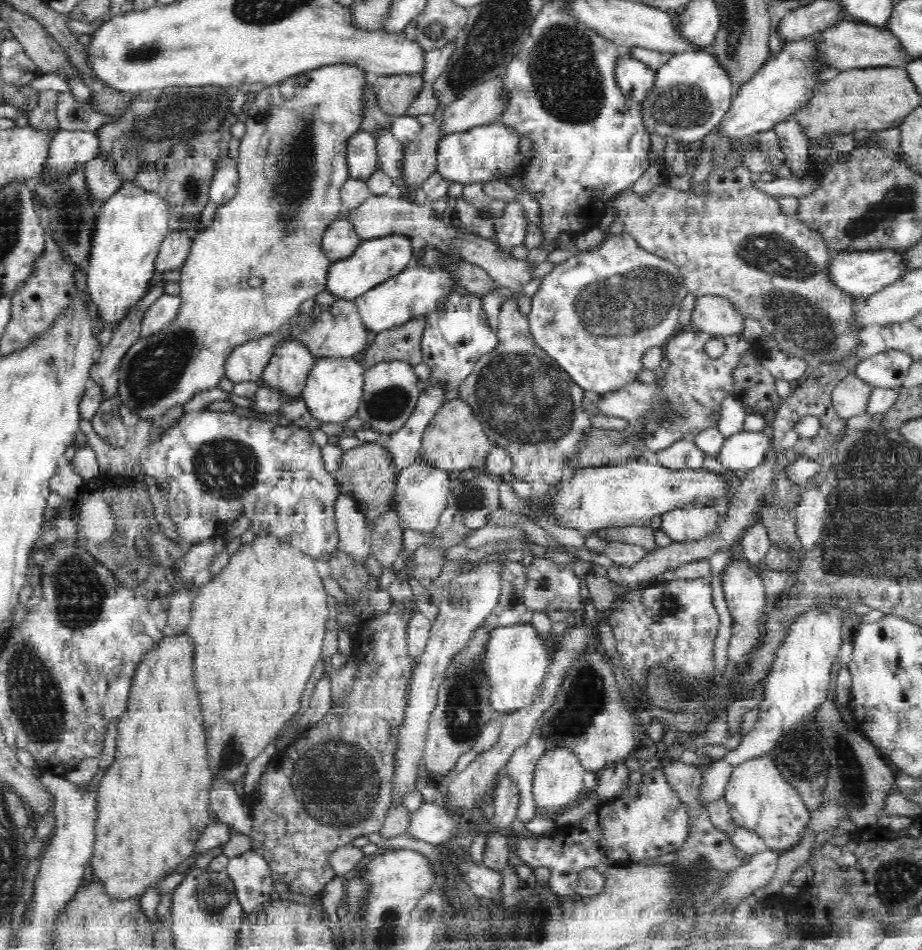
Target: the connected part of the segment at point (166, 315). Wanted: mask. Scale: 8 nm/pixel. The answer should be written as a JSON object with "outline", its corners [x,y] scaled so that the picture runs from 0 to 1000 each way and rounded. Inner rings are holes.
{"outline":[[[178,308],[158,322],[154,328],[154,337],[151,340],[153,354],[164,354],[179,343],[182,343],[194,328],[196,321],[195,311]]]}

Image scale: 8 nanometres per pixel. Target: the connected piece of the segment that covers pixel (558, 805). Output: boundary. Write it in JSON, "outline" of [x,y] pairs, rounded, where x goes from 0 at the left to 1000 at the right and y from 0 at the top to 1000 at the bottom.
{"outline":[[[602,782],[585,798],[578,815],[578,839],[585,851],[600,858],[626,841],[632,832],[634,808],[621,786]]]}

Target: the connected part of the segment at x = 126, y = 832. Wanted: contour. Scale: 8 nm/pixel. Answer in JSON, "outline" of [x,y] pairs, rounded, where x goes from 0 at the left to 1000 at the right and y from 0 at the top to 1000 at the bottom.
{"outline":[[[203,661],[197,664],[189,665],[189,667],[176,667],[176,672],[171,672],[171,676],[167,680],[163,680],[158,684],[158,688],[154,688],[151,694],[150,701],[145,703],[143,709],[141,729],[137,735],[137,747],[132,751],[127,762],[126,771],[126,789],[123,803],[108,814],[103,821],[102,832],[102,886],[101,900],[99,901],[99,912],[101,920],[114,929],[114,936],[117,941],[121,941],[124,945],[141,945],[141,941],[156,941],[161,933],[170,931],[176,927],[181,919],[202,905],[204,901],[209,899],[211,888],[221,876],[222,871],[228,867],[227,852],[227,834],[229,831],[230,817],[226,811],[226,793],[222,778],[222,768],[220,763],[220,754],[218,743],[215,741],[216,734],[211,724],[210,715],[210,689],[211,676],[209,668]]]}

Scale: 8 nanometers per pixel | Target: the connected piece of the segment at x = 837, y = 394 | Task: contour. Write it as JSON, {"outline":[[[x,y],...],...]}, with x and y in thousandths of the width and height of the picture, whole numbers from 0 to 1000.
{"outline":[[[927,392],[920,393],[901,413],[907,436],[921,441],[940,434],[948,406],[935,400]]]}

